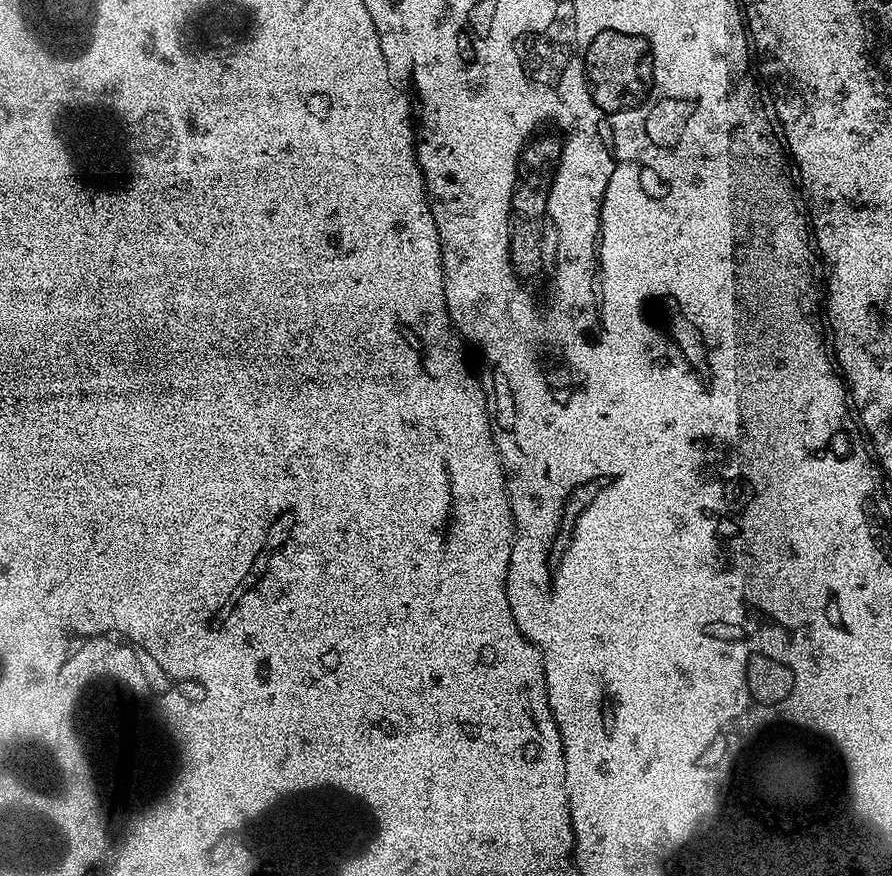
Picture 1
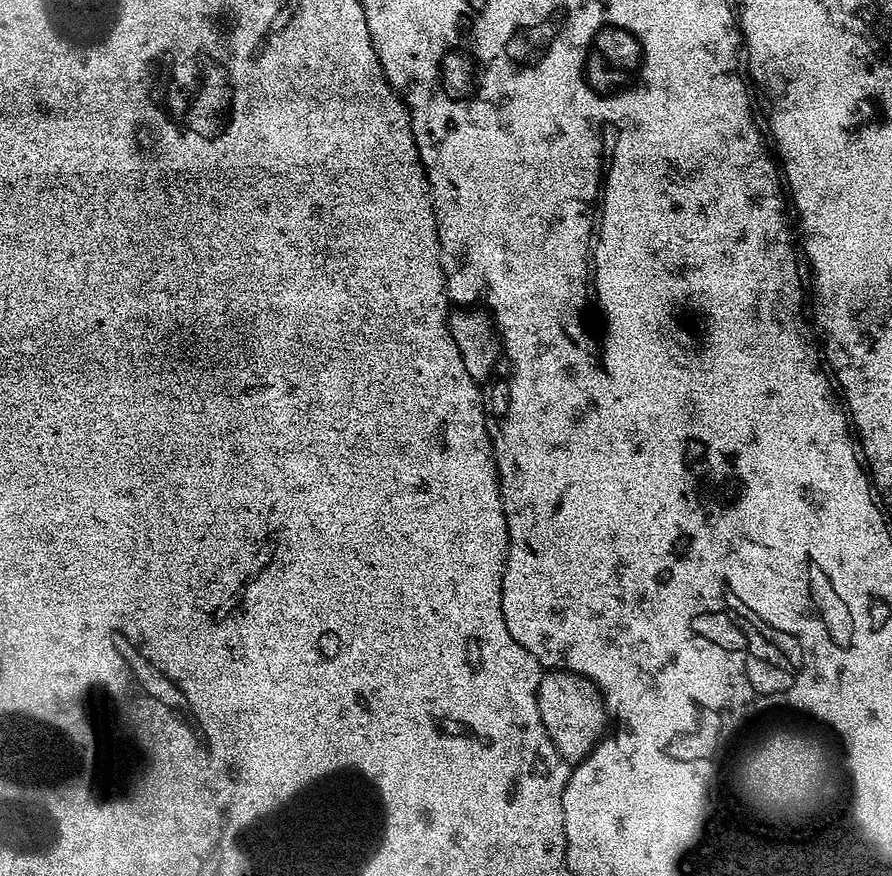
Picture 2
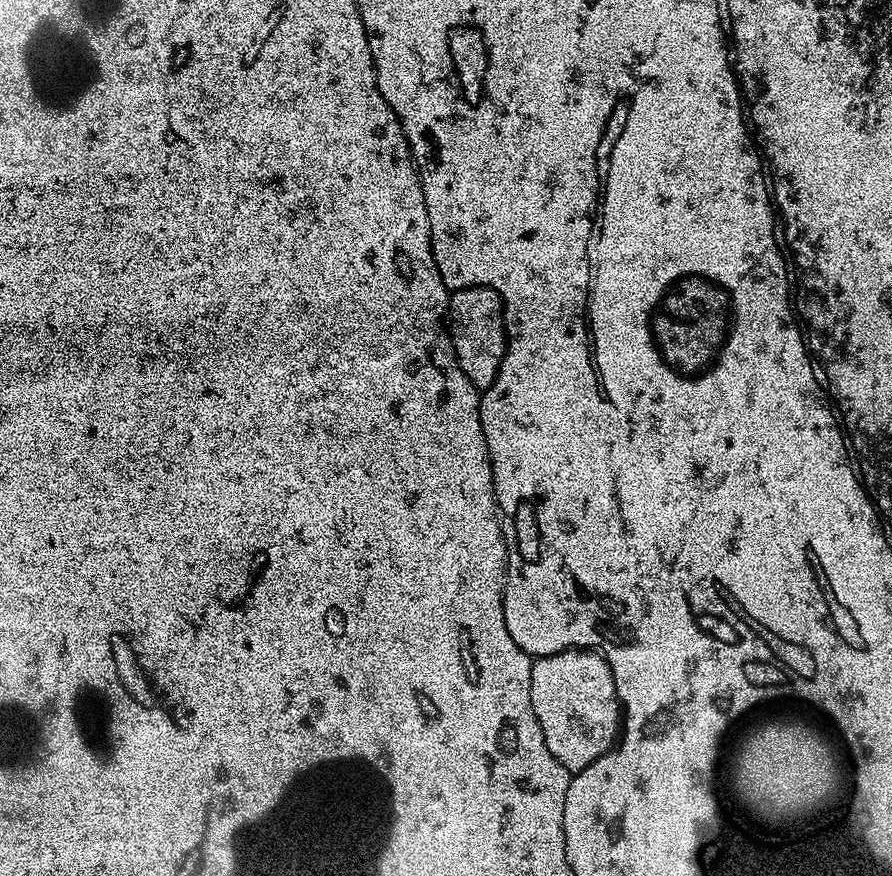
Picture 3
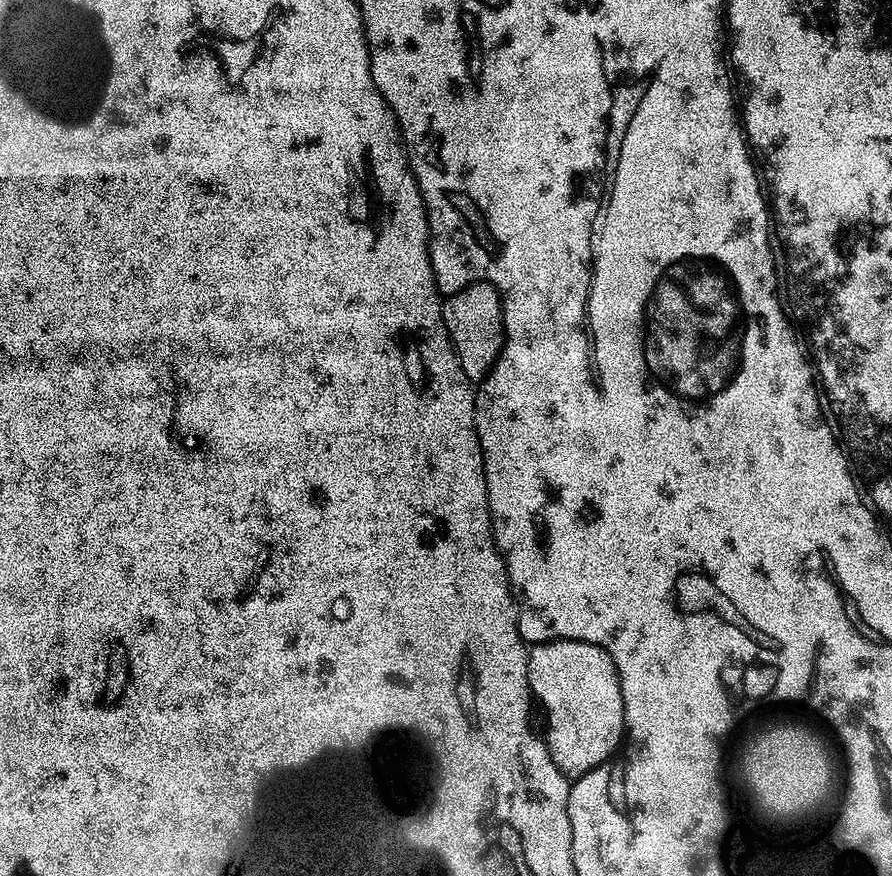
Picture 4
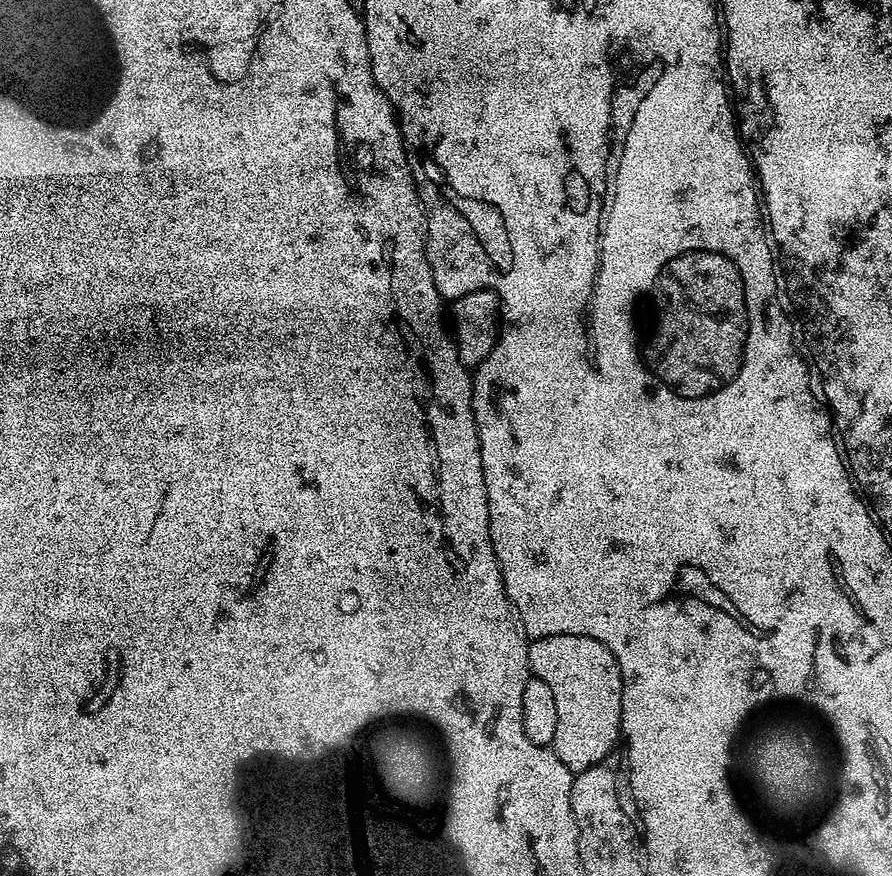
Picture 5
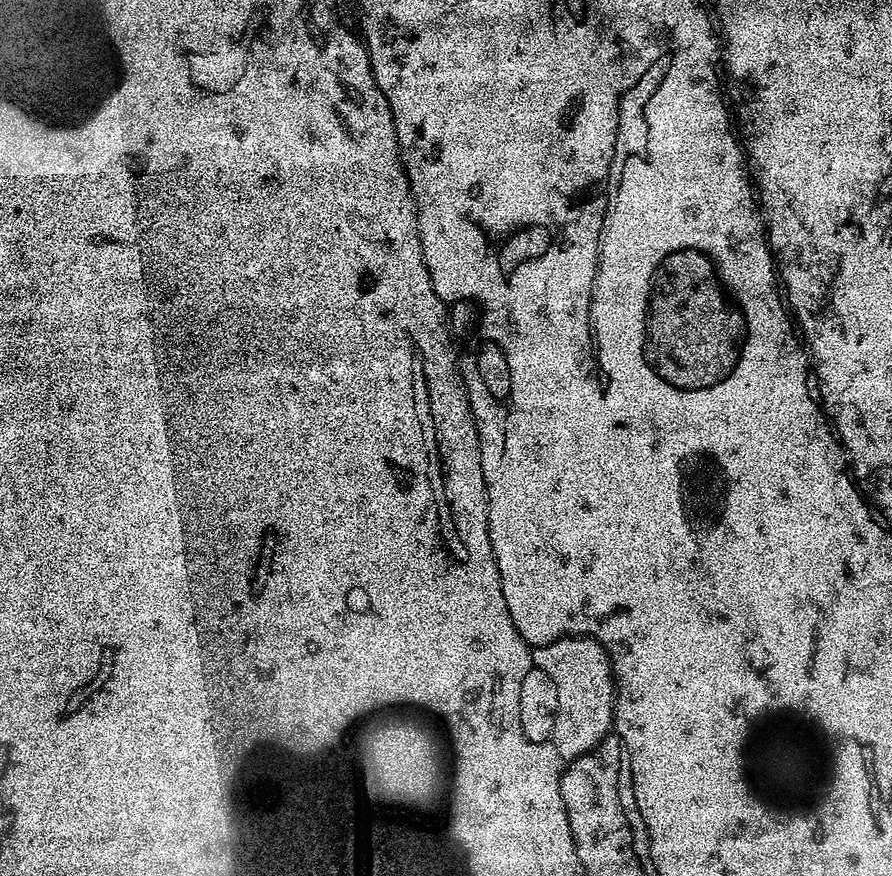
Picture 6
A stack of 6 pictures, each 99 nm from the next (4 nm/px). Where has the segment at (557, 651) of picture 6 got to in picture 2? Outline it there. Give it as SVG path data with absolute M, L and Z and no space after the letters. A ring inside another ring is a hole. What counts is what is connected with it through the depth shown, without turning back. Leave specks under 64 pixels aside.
M567 670L545 673L538 690L538 708L543 725L564 760L576 764L584 760L606 732L608 709L596 685L584 676Z

